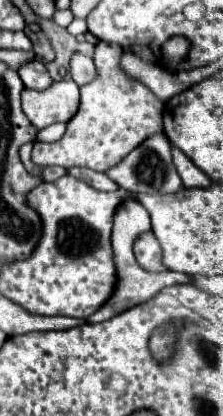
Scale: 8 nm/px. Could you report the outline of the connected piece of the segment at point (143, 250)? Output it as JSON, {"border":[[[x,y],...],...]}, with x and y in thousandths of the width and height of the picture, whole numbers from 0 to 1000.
{"border":[[[677,555],[632,560],[605,575],[605,618],[659,651],[731,651],[722,637],[722,594]]]}

